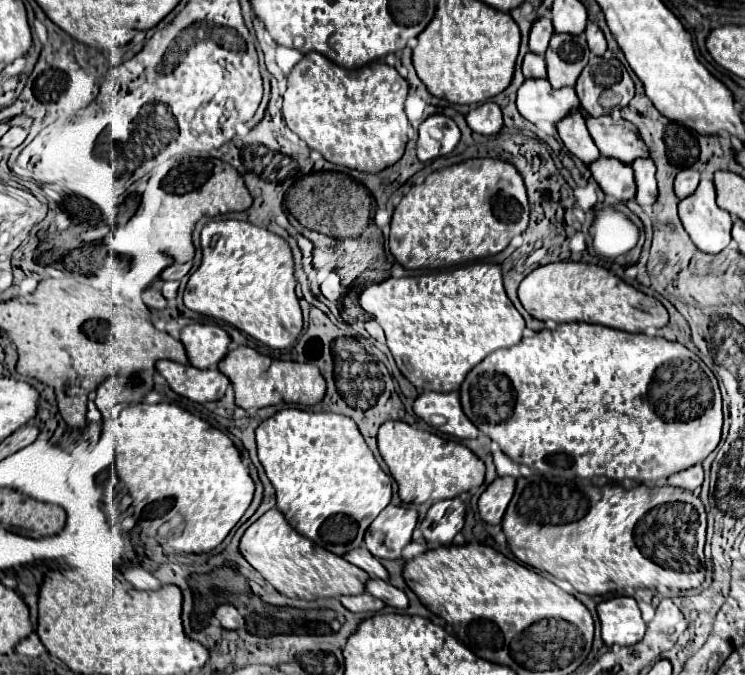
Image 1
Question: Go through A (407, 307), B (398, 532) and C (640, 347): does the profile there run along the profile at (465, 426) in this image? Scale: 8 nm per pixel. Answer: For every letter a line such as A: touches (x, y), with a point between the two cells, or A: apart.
A: touches (440, 391)
B: apart
C: touches (465, 413)

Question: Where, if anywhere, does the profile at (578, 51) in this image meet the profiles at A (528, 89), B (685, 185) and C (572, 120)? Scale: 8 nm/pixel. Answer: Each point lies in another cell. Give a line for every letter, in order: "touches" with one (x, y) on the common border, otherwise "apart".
A: touches (557, 88)
B: apart
C: apart

